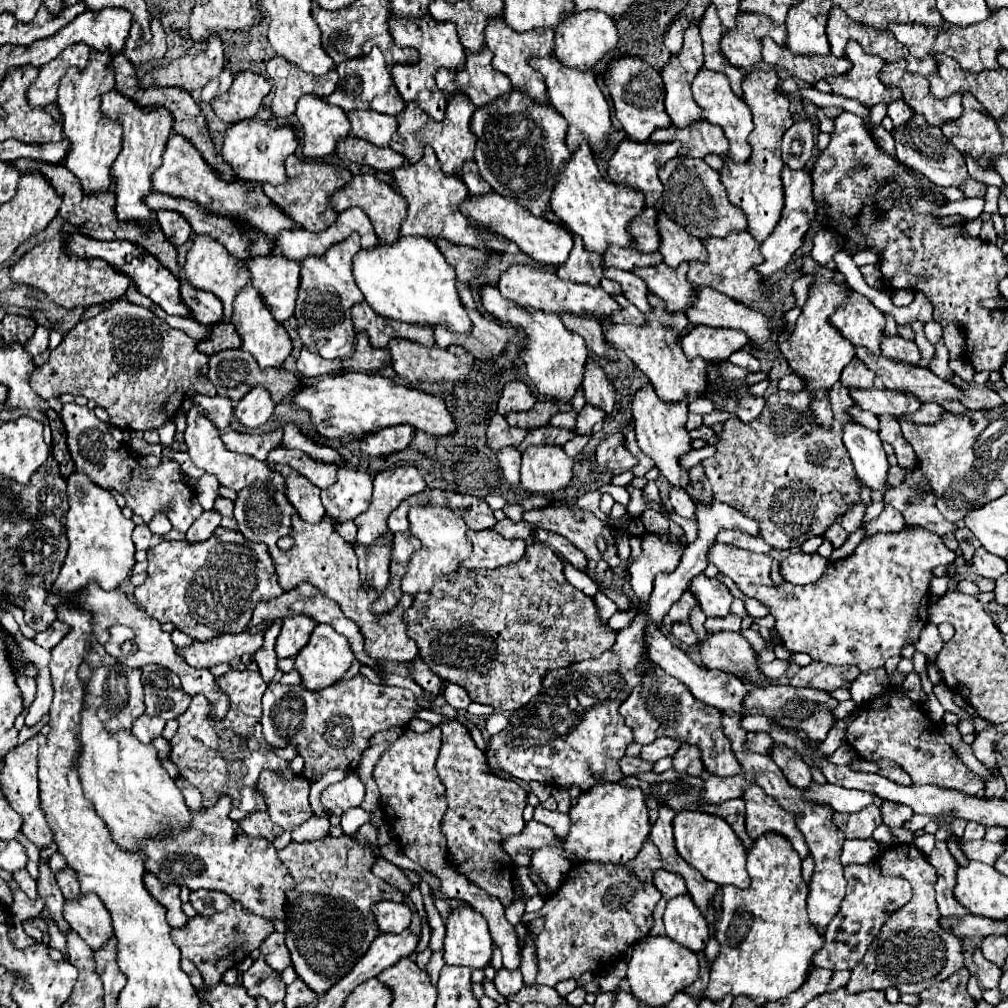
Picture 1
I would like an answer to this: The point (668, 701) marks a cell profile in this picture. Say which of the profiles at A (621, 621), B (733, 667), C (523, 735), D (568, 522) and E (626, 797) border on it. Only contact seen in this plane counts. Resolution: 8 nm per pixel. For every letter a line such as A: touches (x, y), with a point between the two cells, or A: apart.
A: apart
B: apart
C: touches (625, 698)
D: apart
E: apart

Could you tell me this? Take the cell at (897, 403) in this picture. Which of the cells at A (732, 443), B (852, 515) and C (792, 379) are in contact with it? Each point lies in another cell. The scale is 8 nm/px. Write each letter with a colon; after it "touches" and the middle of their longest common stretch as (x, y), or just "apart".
A: touches (853, 399)
B: apart
C: apart

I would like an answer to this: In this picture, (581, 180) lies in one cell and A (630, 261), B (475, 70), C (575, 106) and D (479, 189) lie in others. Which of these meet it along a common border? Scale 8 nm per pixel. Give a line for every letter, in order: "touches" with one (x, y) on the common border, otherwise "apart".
A: touches (618, 246)
B: apart
C: touches (586, 144)
D: apart

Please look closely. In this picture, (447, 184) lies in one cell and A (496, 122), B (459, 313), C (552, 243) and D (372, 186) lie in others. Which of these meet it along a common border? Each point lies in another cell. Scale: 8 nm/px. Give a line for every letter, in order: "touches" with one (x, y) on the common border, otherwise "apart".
A: apart
B: touches (418, 236)
C: touches (460, 207)
D: touches (407, 210)

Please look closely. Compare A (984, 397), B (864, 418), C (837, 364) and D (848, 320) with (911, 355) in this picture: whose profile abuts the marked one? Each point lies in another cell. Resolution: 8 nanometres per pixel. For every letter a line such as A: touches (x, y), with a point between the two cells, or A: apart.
A: apart
B: apart
C: apart
D: touches (880, 345)

